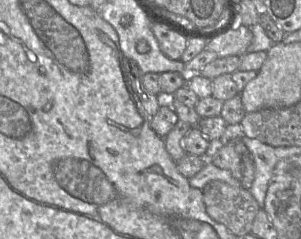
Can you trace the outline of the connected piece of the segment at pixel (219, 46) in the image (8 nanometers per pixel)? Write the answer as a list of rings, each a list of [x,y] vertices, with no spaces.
[[[237,24],[229,31],[207,42],[206,49],[220,57],[243,55],[253,40],[253,32],[248,26]]]

